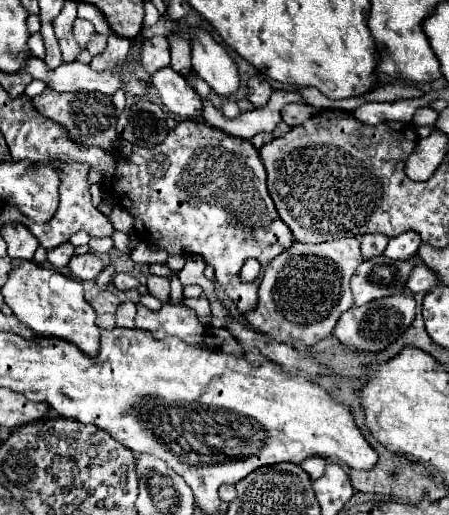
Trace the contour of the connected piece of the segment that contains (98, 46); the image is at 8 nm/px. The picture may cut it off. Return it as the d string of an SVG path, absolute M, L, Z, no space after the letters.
M95 32L95 35L91 38L87 45L87 50L92 54L92 56L102 54L107 47L108 37Z

